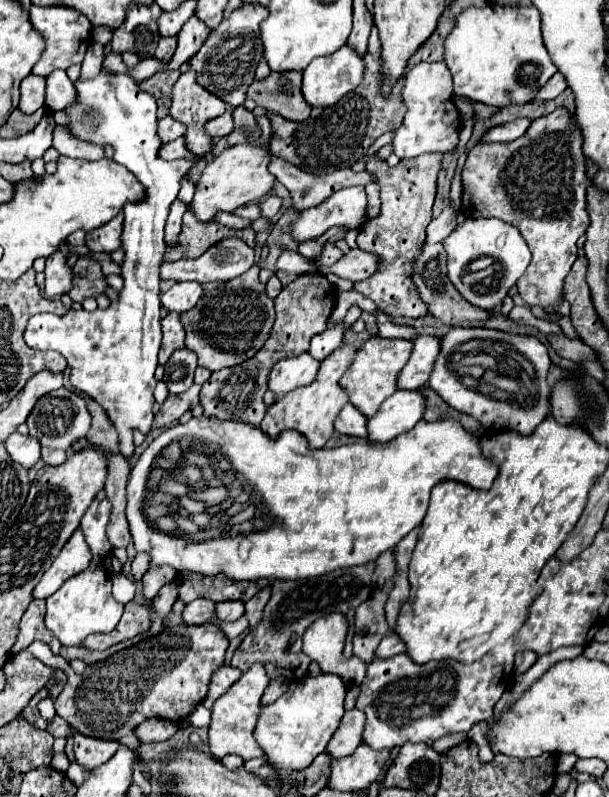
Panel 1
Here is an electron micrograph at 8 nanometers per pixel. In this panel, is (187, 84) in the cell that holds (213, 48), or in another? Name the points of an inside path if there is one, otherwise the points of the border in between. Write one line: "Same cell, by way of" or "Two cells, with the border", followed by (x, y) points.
Two cells, with the border (191, 70), (197, 72), (198, 83), (203, 88), (209, 89), (210, 93), (225, 101), (230, 106), (230, 109)

